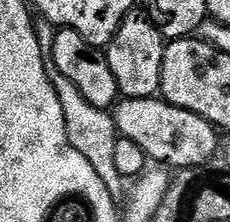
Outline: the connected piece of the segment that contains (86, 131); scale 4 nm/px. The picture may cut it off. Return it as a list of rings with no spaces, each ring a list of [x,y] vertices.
[[[41,18],[36,21],[37,37],[39,38],[39,50],[43,54],[43,70],[47,70],[47,78],[51,78],[51,86],[55,86],[55,94],[59,94],[59,106],[63,106],[63,122],[67,126],[67,138],[69,145],[83,158],[87,158],[87,162],[91,163],[95,172],[102,178],[103,184],[107,186],[108,192],[112,196],[112,200],[119,203],[124,201],[127,194],[127,188],[124,177],[122,177],[115,167],[115,142],[119,139],[119,133],[115,125],[114,115],[106,109],[91,106],[76,86],[63,75],[59,70],[59,66],[55,66],[55,38],[58,29],[50,20]]]

